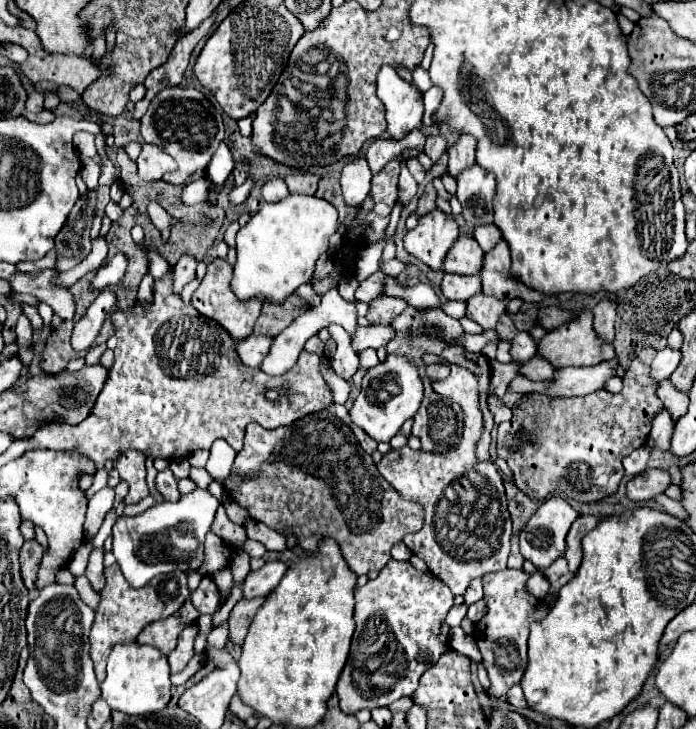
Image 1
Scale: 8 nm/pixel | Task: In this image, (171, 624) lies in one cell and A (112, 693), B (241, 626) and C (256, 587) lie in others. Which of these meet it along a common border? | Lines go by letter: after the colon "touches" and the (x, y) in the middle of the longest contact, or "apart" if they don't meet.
A: touches (152, 646)
B: apart
C: apart

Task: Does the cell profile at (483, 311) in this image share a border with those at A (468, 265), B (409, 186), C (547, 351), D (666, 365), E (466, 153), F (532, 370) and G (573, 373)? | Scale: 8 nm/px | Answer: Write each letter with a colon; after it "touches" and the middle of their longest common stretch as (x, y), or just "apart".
A: apart
B: apart
C: apart
D: apart
E: apart
F: apart
G: apart

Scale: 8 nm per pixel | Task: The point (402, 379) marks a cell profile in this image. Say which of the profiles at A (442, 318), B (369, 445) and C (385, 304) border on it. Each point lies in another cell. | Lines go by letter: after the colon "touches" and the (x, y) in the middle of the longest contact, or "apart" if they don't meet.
A: touches (401, 353)
B: touches (364, 430)
C: apart

